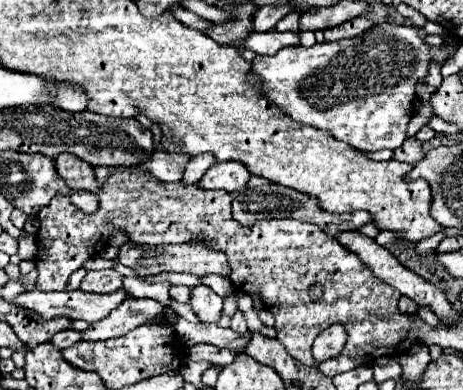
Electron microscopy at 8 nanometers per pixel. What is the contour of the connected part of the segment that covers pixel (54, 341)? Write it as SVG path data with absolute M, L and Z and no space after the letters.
M65 329L65 331L57 333L55 337L51 337L51 345L59 347L61 351L67 349L69 345L75 345L77 341L81 341L81 333L79 331L71 331L71 329Z

